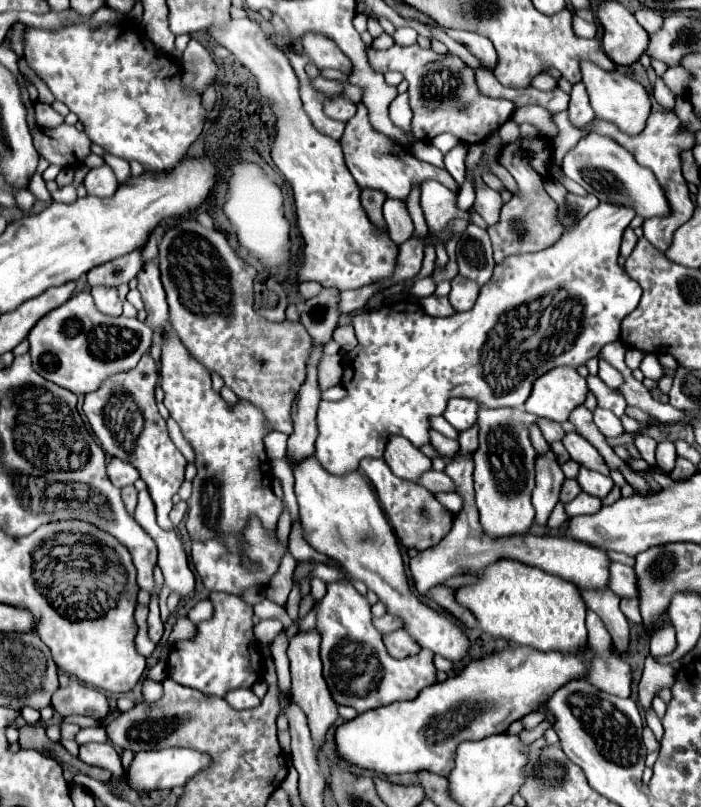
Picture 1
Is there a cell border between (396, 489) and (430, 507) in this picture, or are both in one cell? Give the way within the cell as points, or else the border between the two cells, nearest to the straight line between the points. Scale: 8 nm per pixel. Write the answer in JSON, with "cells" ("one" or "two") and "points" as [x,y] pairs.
{"cells":"one","points":[[416,490]]}

